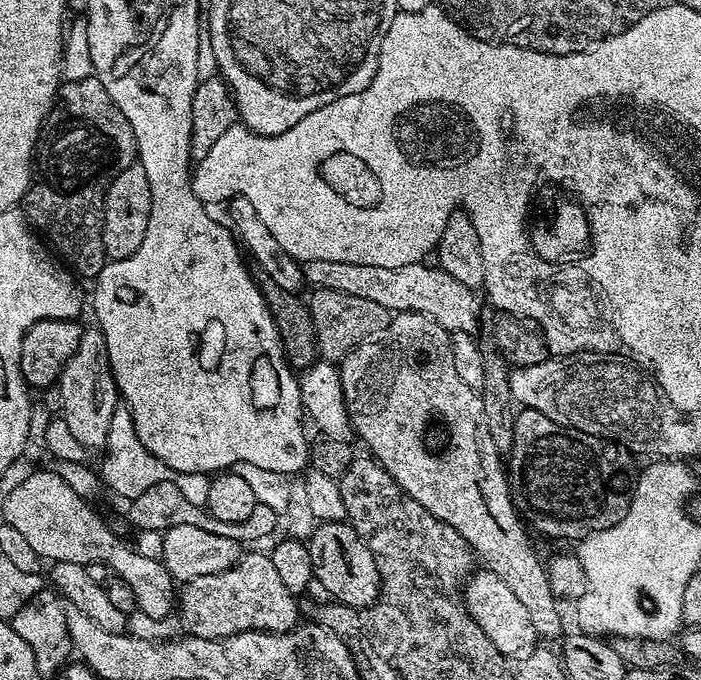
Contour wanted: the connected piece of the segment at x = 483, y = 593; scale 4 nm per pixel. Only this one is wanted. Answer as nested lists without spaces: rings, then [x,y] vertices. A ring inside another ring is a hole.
[[[487,570],[473,571],[463,585],[462,595],[470,618],[474,618],[478,626],[482,626],[482,634],[486,634],[486,638],[490,638],[490,642],[494,642],[494,646],[498,646],[498,650],[506,658],[519,658],[537,647],[538,637],[534,622],[530,622],[530,613],[510,591],[510,586],[506,586],[506,582],[498,578],[498,574]]]

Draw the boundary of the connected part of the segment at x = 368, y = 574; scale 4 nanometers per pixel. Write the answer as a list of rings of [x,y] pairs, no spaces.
[[[343,520],[317,523],[307,541],[315,583],[327,590],[337,604],[351,608],[369,608],[380,597],[380,575],[374,554],[366,542]]]

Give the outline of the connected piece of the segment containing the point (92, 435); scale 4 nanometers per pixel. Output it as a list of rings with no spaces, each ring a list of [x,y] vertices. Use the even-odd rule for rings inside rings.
[[[91,327],[84,328],[82,338],[78,342],[78,350],[74,350],[66,366],[62,366],[58,381],[62,396],[62,410],[59,415],[66,422],[66,430],[74,434],[76,443],[86,450],[103,449],[107,445],[110,422],[114,418],[114,410],[118,407],[116,383],[110,370],[110,354],[106,354],[106,338],[99,327]]]

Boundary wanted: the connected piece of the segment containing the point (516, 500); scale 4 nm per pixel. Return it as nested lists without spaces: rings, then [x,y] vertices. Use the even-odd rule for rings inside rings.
[[[520,408],[514,422],[512,451],[506,460],[512,503],[516,505],[516,511],[520,513],[525,525],[533,529],[536,527],[542,535],[549,536],[552,540],[579,542],[626,518],[626,510],[630,510],[632,490],[638,475],[635,462],[637,463],[633,453],[621,444],[562,426],[546,418],[546,414],[538,414],[538,410]]]

